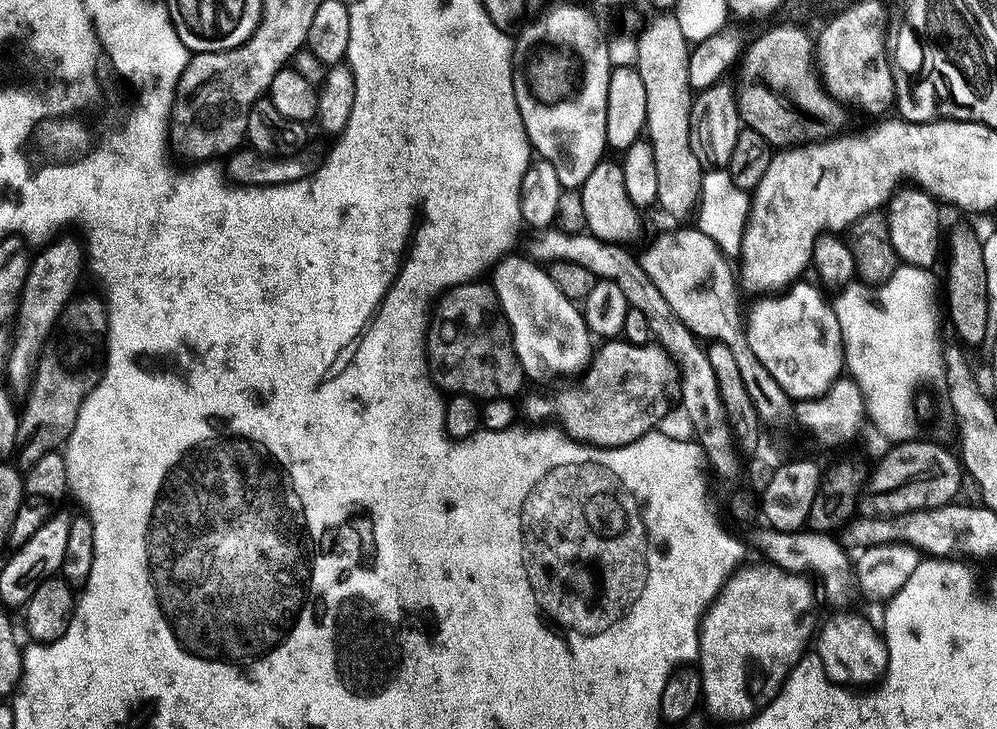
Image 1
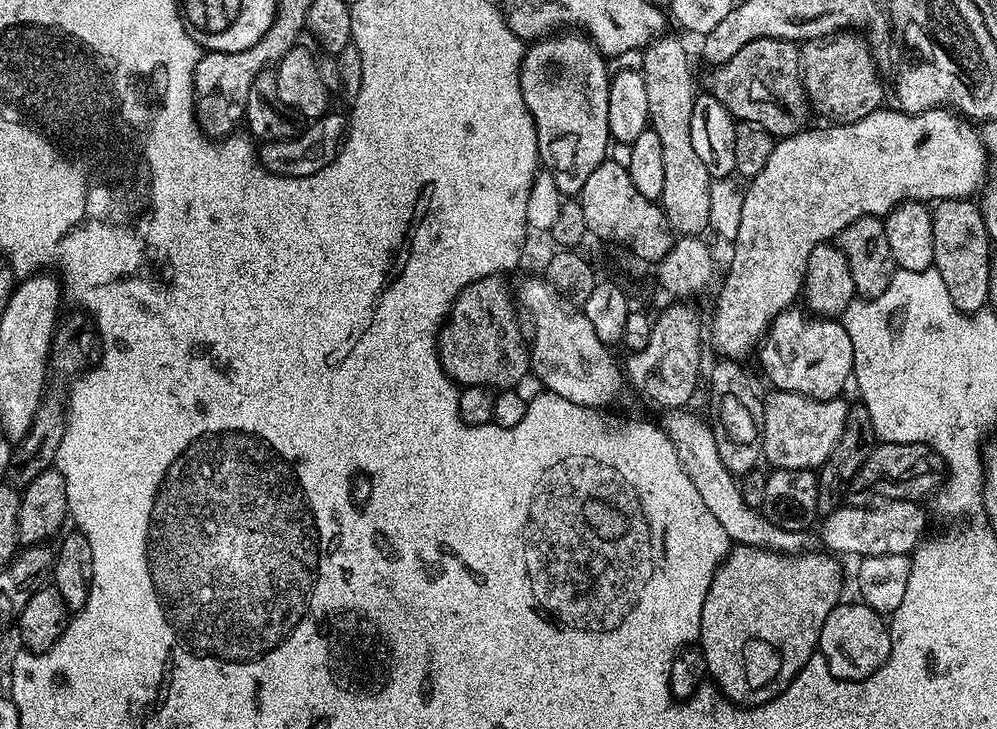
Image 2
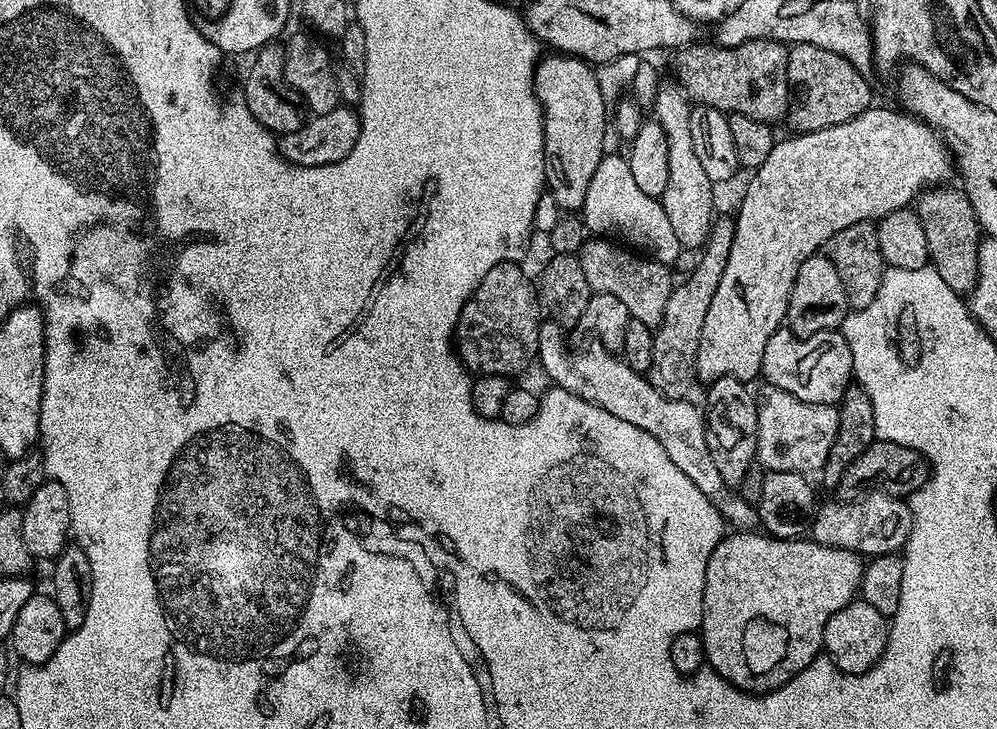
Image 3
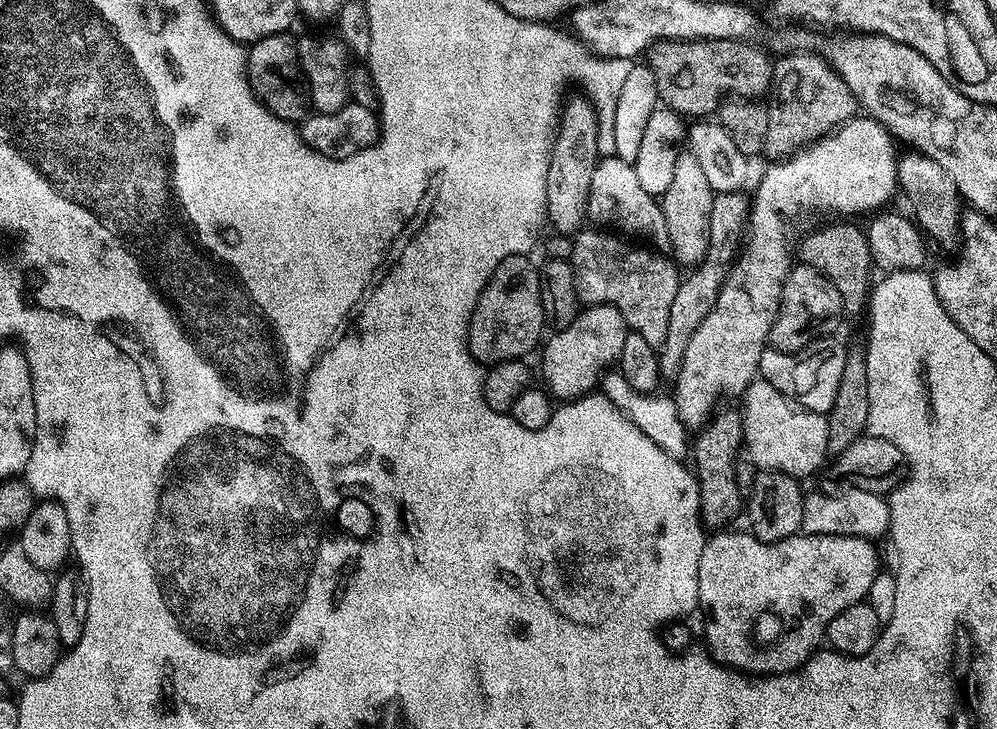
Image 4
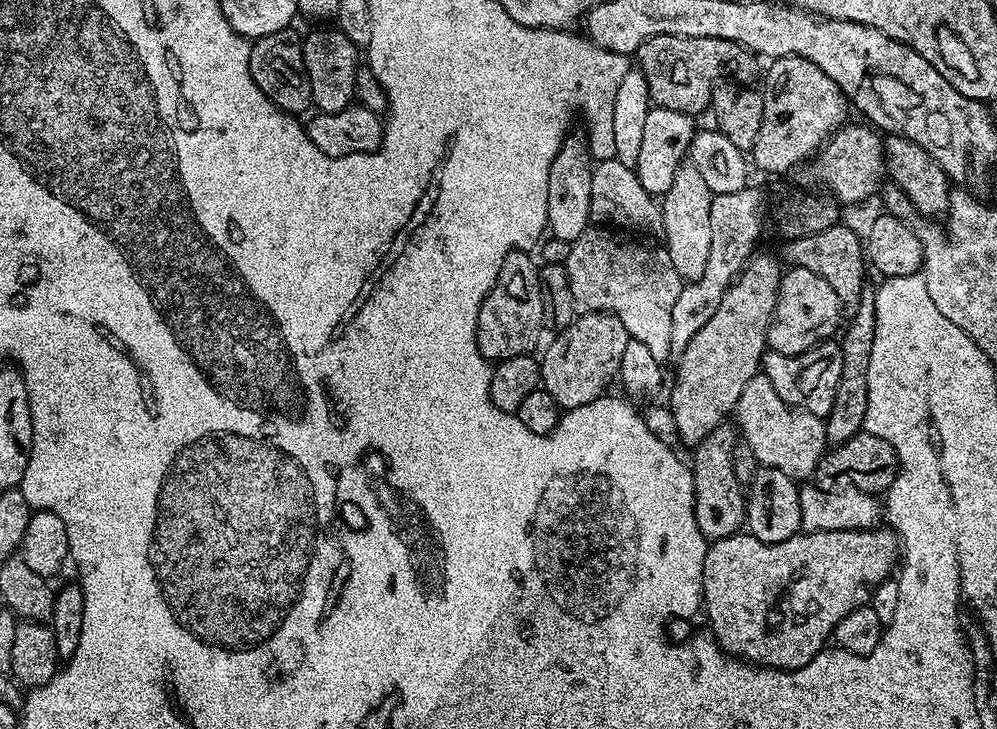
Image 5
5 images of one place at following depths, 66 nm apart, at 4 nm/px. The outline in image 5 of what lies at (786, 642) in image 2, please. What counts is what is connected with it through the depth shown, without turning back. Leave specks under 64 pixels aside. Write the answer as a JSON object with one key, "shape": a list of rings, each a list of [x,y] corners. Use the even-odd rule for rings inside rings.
{"shape":[[[888,526],[804,532],[777,544],[758,542],[758,538],[747,534],[727,536],[708,545],[702,608],[705,613],[708,611],[711,635],[729,656],[762,668],[795,670],[824,651],[838,622],[842,622],[850,610],[863,608],[871,601],[872,589],[893,575],[895,560],[897,563],[898,537]]]}

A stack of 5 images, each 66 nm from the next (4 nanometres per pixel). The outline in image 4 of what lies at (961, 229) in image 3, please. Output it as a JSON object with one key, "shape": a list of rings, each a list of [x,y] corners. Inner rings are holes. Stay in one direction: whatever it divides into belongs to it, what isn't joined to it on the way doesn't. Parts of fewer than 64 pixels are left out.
{"shape":[[[912,156],[906,164],[901,163],[898,168],[898,184],[912,203],[911,215],[931,243],[933,240],[944,248],[952,248],[956,243],[959,245],[962,197],[954,178],[950,178],[950,174],[946,174],[946,170],[942,170],[942,166],[938,166],[938,162],[934,162],[928,156]]]}

